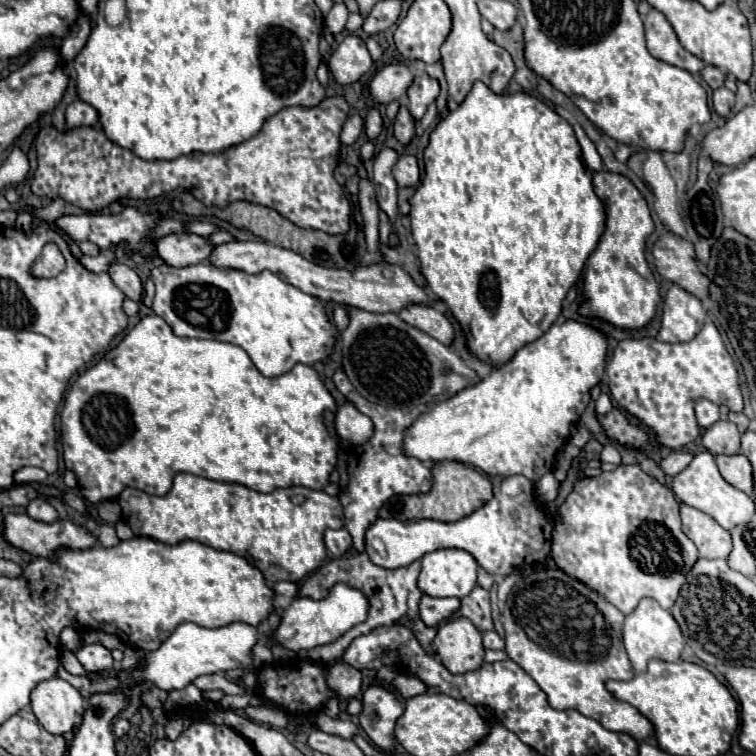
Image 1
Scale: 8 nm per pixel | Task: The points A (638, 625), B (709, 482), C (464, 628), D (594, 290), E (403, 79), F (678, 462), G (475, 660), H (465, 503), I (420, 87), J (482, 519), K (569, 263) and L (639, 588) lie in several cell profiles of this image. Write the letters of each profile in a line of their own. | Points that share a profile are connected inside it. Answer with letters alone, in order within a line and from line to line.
A
B
C G
D
E
F
H
I
J
K
L

